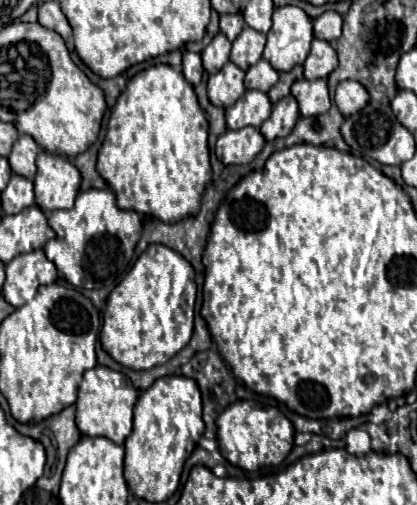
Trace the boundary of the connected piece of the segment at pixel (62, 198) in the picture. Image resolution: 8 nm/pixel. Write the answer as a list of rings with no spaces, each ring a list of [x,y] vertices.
[[[42,151],[36,159],[36,167],[38,167],[38,173],[34,177],[36,205],[42,211],[72,209],[82,181],[76,165],[66,157]]]

